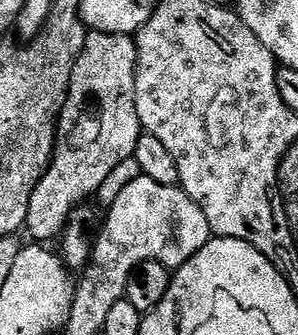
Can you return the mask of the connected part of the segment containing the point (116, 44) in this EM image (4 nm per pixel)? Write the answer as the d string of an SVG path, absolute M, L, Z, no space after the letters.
M88 31L87 41L83 47L83 52L77 58L77 62L73 66L73 78L71 79L71 94L69 97L70 108L69 116L71 112L71 133L67 136L67 141L60 143L55 149L54 157L49 167L47 167L47 173L41 178L41 182L33 190L33 198L29 202L29 214L27 215L27 223L25 225L26 231L31 231L36 241L39 242L51 242L54 238L62 237L63 230L67 226L67 221L71 219L75 209L80 207L84 202L90 201L92 197L96 195L98 188L101 186L105 178L112 174L113 170L117 169L117 166L121 165L121 162L125 162L126 159L134 157L135 147L139 141L141 135L141 129L139 127L139 119L137 118L137 106L135 105L135 67L137 66L137 50L135 49L135 42L132 37L119 36L117 34L105 34L104 32L92 32Z

